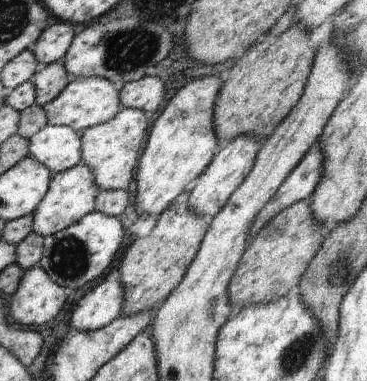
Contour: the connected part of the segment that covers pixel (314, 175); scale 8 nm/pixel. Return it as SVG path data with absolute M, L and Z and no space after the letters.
M315 143L308 153L302 158L302 162L296 166L295 170L286 178L286 181L274 197L258 214L252 228L250 228L250 239L254 238L256 232L268 224L276 214L282 210L311 197L320 182L320 176L324 170L324 156L320 146Z

